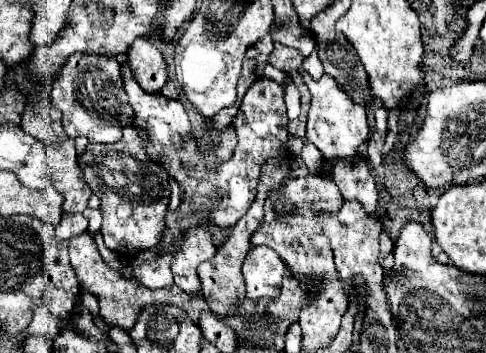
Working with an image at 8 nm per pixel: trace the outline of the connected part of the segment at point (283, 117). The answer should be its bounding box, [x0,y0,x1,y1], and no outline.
[120,61,288,249]

